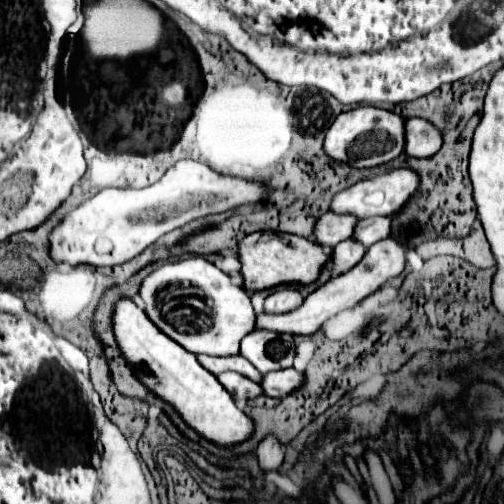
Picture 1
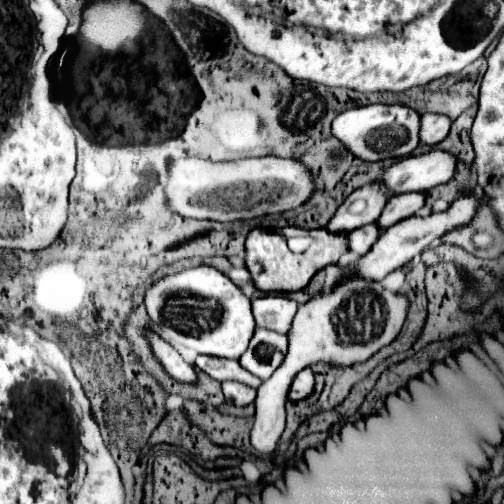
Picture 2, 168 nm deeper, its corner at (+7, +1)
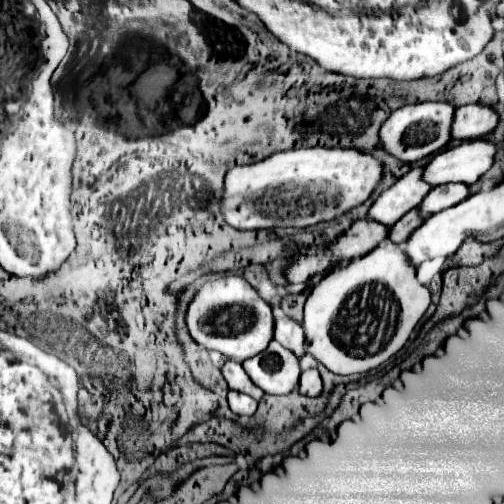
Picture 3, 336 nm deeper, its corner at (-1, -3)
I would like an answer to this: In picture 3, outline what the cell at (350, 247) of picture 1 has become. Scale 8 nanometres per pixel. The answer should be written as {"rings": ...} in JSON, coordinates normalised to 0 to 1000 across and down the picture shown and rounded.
{"rings":[[[813,417],[806,429],[798,429],[778,452],[774,452],[774,476],[794,484],[794,480],[806,480],[810,468],[829,452],[829,444],[837,444],[845,437],[845,429],[833,429],[833,421]]]}

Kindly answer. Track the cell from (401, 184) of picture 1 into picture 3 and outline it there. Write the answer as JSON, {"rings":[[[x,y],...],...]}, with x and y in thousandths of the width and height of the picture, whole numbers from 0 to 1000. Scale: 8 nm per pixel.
{"rings":[[[921,278],[869,302],[845,329],[841,357],[865,369],[889,361],[940,365],[976,333],[984,298],[984,286],[972,278]]]}

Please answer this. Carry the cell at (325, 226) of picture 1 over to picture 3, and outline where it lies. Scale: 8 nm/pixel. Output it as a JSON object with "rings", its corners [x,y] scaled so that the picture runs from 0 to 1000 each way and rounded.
{"rings":[[[817,333],[810,345],[802,345],[774,377],[766,377],[734,413],[730,433],[758,440],[766,448],[786,444],[794,429],[813,421],[817,413],[833,409],[833,397],[861,373],[845,357],[837,357],[841,333]]]}

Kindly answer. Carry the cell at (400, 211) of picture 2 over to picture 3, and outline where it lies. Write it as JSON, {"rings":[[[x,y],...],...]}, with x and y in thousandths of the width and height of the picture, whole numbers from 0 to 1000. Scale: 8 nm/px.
{"rings":[[[881,365],[881,369],[865,369],[829,413],[841,417],[845,429],[853,429],[853,425],[865,425],[893,409],[905,409],[909,401],[925,397],[929,389],[933,389],[929,365]]]}

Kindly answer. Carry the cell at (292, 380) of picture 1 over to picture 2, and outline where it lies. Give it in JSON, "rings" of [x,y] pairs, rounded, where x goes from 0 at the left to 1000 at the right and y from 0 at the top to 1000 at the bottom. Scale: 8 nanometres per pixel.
{"rings":[[[615,730],[607,734],[595,734],[579,762],[575,762],[575,778],[571,778],[571,794],[599,794],[603,786],[615,786],[619,782],[619,770],[623,770],[623,742]]]}

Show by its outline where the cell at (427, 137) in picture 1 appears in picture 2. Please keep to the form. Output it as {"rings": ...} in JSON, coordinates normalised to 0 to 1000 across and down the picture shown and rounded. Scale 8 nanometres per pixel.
{"rings":[[[837,226],[833,230],[833,290],[865,290],[885,274],[893,258],[893,234],[877,226]]]}

